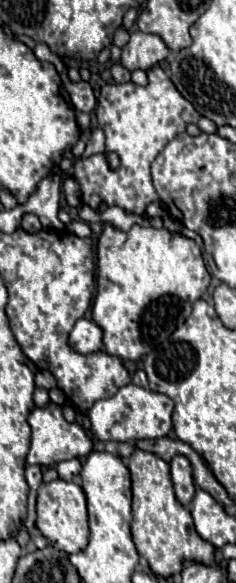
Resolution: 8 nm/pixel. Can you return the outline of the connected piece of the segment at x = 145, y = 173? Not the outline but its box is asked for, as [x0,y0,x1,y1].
[74,66,198,216]

